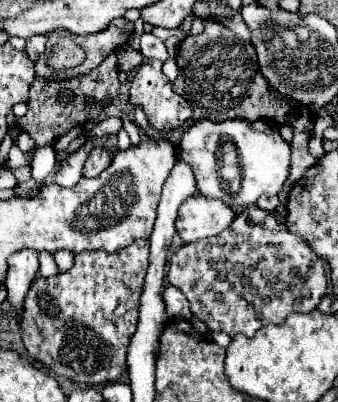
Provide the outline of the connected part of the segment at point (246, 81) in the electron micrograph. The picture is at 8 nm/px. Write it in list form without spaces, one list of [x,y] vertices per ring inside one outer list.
[[[204,21],[204,31],[202,31],[200,35],[196,35],[196,37],[186,37],[186,39],[180,43],[180,51],[178,51],[176,63],[178,63],[178,77],[176,77],[176,81],[172,83],[172,87],[174,87],[174,91],[176,91],[178,95],[182,95],[182,97],[192,105],[192,109],[194,109],[194,121],[190,121],[190,125],[196,123],[196,121],[200,121],[200,119],[210,119],[210,121],[216,121],[216,123],[218,123],[218,121],[224,121],[224,119],[246,119],[246,121],[254,121],[254,119],[272,119],[272,121],[276,121],[278,125],[290,123],[290,125],[294,127],[294,141],[290,143],[290,145],[292,145],[292,169],[290,169],[290,181],[292,181],[292,183],[298,181],[298,179],[304,175],[304,171],[306,171],[308,167],[314,165],[314,157],[308,153],[308,141],[310,141],[310,137],[312,137],[312,117],[310,117],[310,113],[308,113],[308,111],[311,111],[310,108],[305,105],[300,105],[300,107],[298,107],[298,103],[290,103],[290,99],[282,99],[282,97],[278,97],[274,91],[268,89],[266,81],[262,79],[262,73],[258,71],[256,51],[254,51],[254,47],[252,47],[250,43],[238,41],[230,29],[222,27],[222,25],[216,23],[216,21]]]

